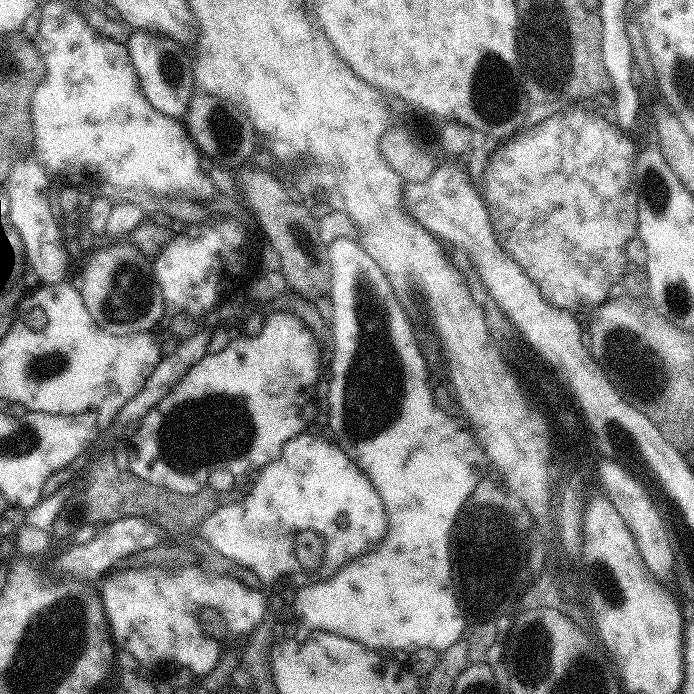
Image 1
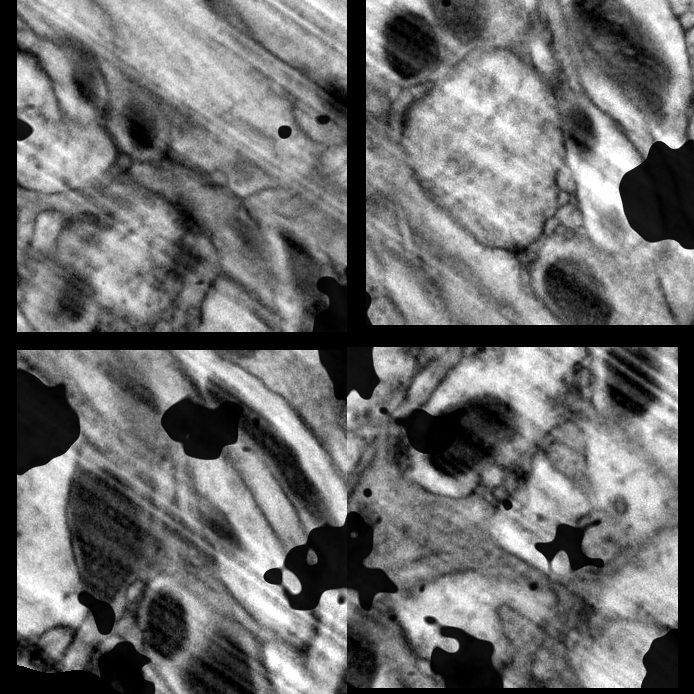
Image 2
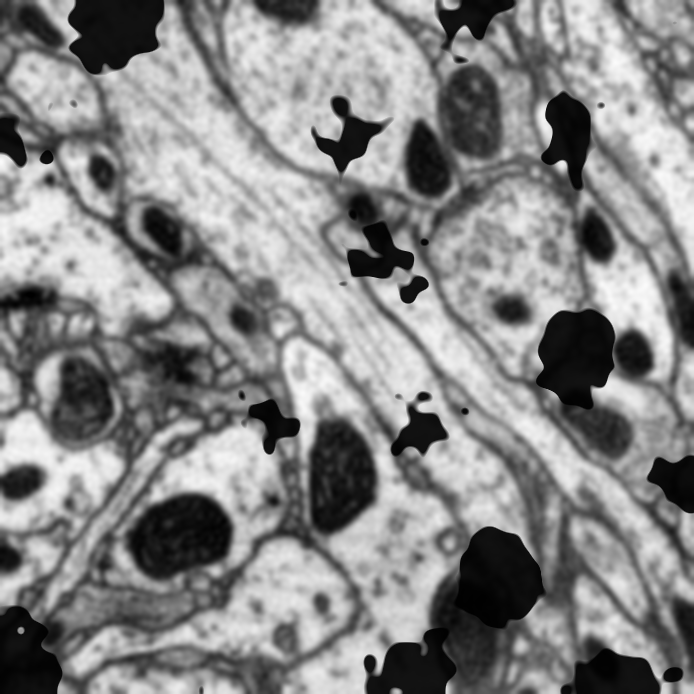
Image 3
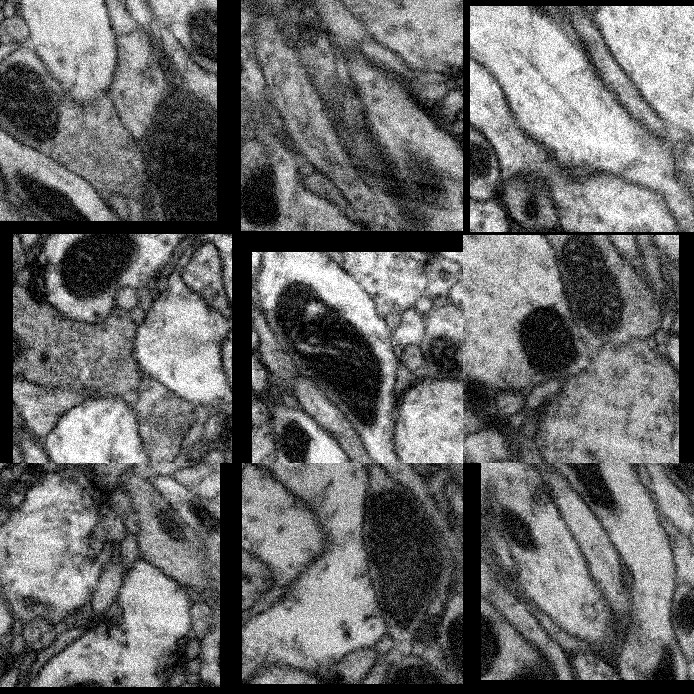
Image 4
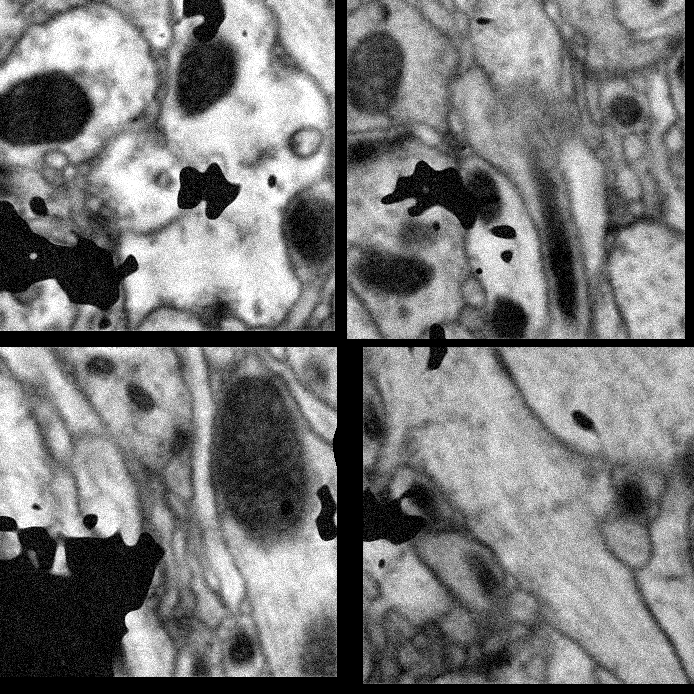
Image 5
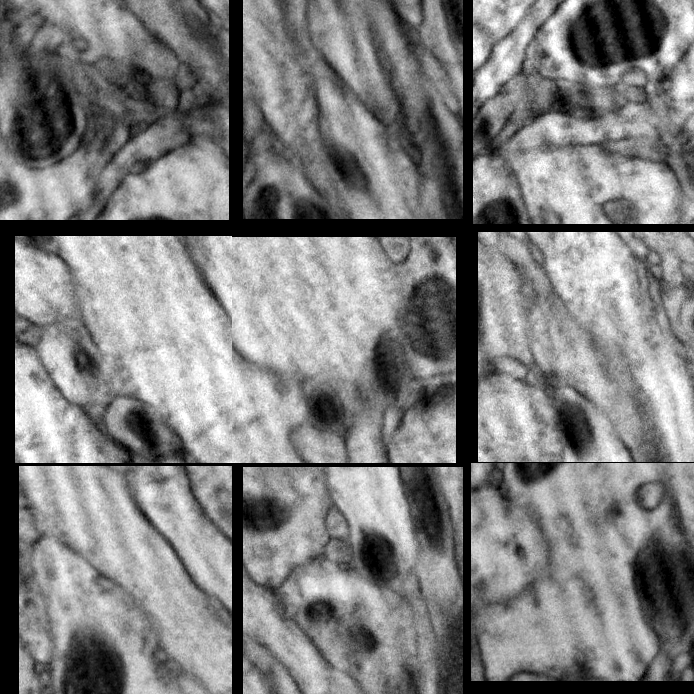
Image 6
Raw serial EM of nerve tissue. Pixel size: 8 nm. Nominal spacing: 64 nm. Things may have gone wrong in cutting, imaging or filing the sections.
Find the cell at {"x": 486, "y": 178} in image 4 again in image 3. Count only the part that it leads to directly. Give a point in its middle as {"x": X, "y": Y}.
{"x": 94, "y": 169}

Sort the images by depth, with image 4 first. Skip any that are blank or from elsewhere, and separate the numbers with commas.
4, 2, 1, 3, 6, 5

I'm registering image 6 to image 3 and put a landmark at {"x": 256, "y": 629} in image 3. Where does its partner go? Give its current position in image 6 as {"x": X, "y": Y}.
{"x": 689, "y": 123}

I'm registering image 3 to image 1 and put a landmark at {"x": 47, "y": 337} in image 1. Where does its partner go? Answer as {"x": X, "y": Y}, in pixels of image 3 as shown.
{"x": 11, "y": 456}

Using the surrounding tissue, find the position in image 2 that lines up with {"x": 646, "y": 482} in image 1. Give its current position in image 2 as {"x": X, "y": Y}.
{"x": 255, "y": 435}

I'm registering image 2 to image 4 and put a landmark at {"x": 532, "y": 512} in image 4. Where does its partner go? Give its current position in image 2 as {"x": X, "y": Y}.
{"x": 230, "y": 499}

